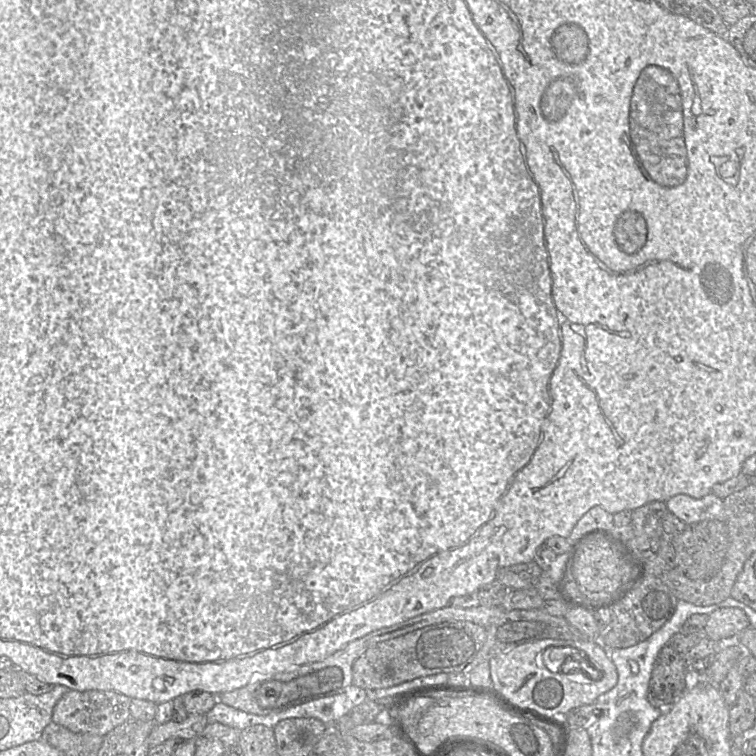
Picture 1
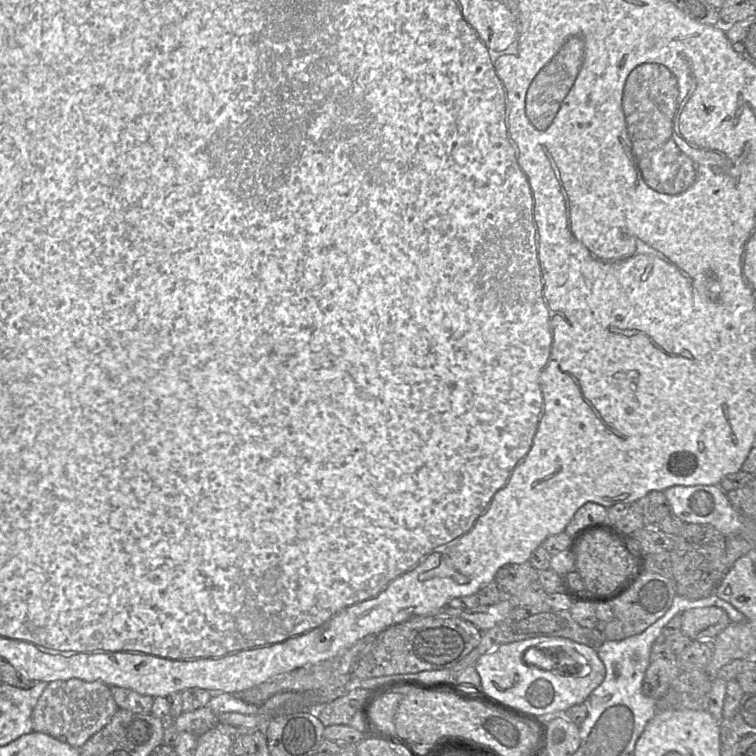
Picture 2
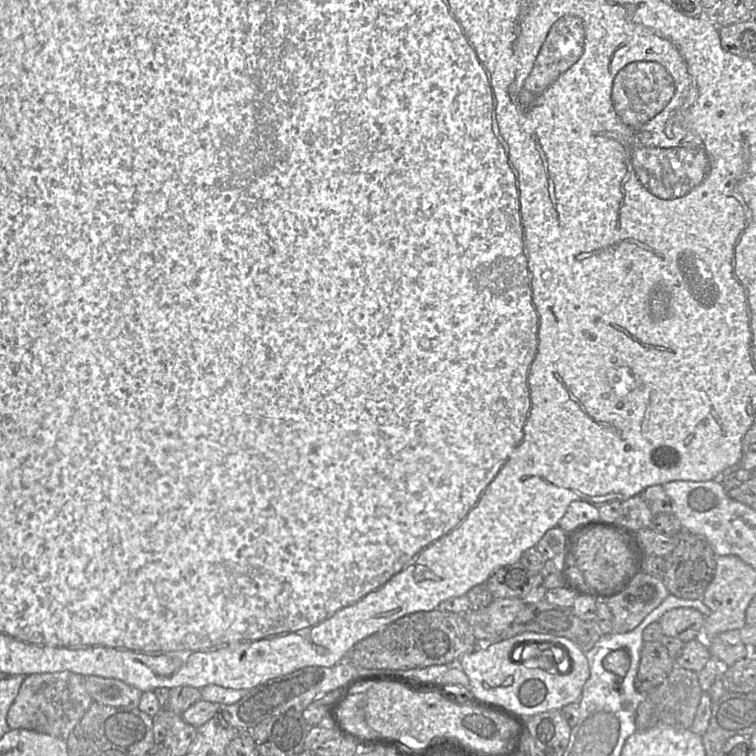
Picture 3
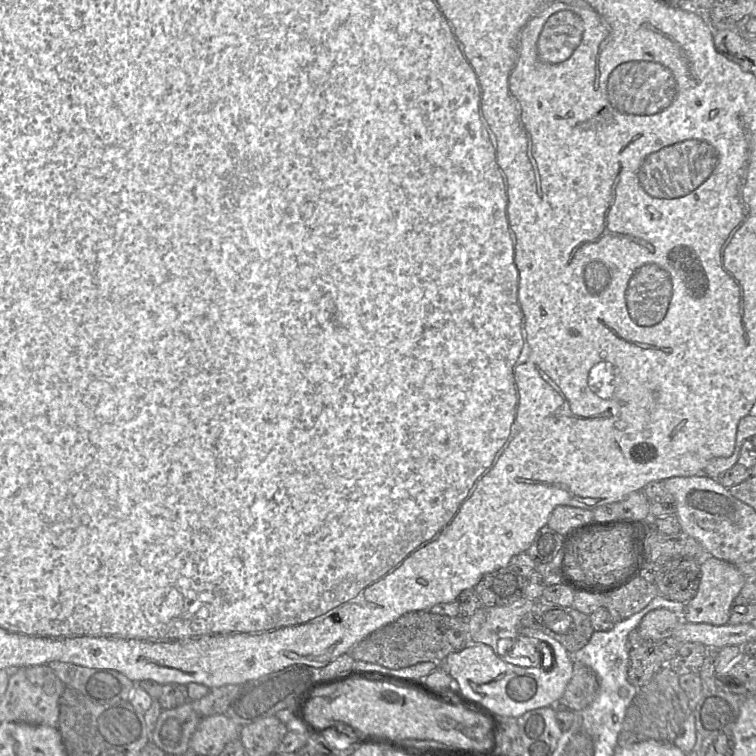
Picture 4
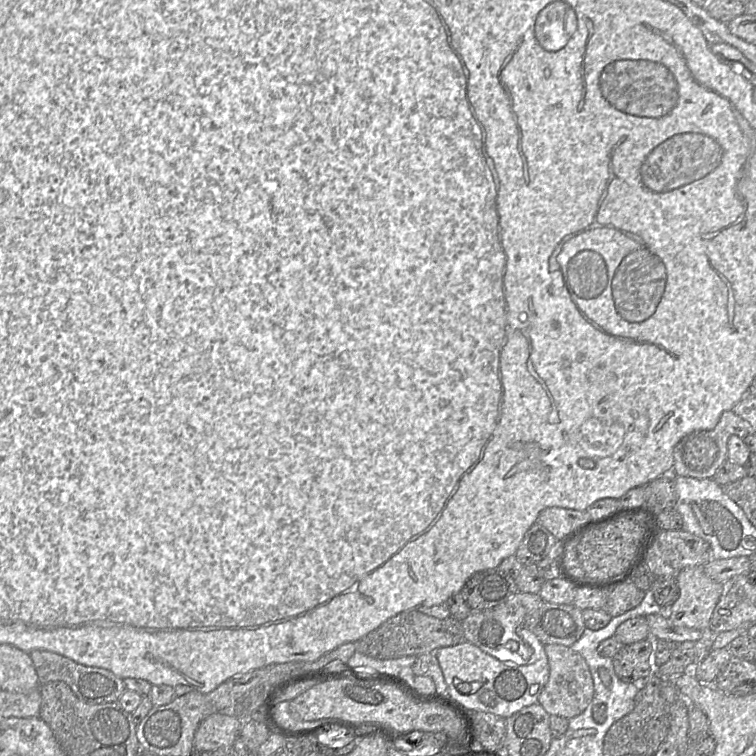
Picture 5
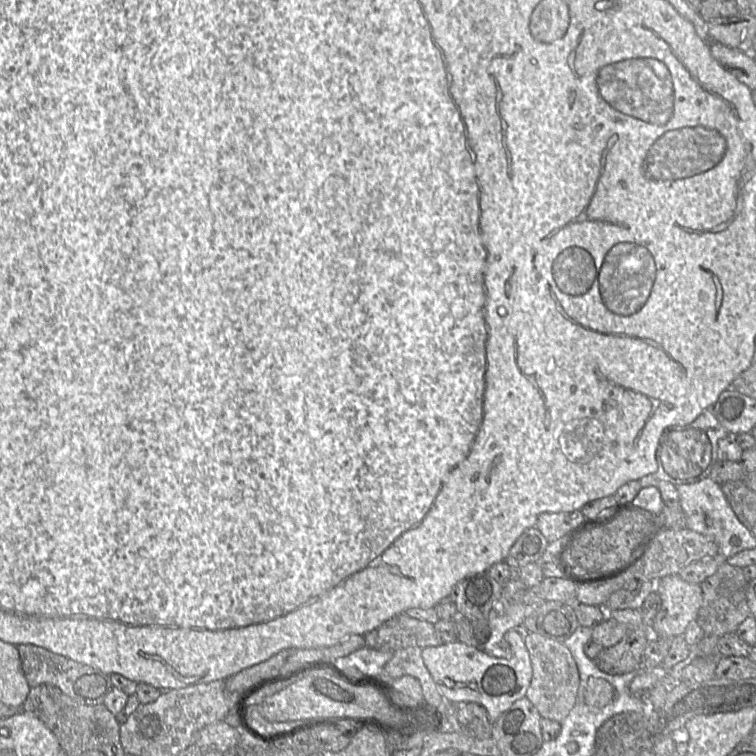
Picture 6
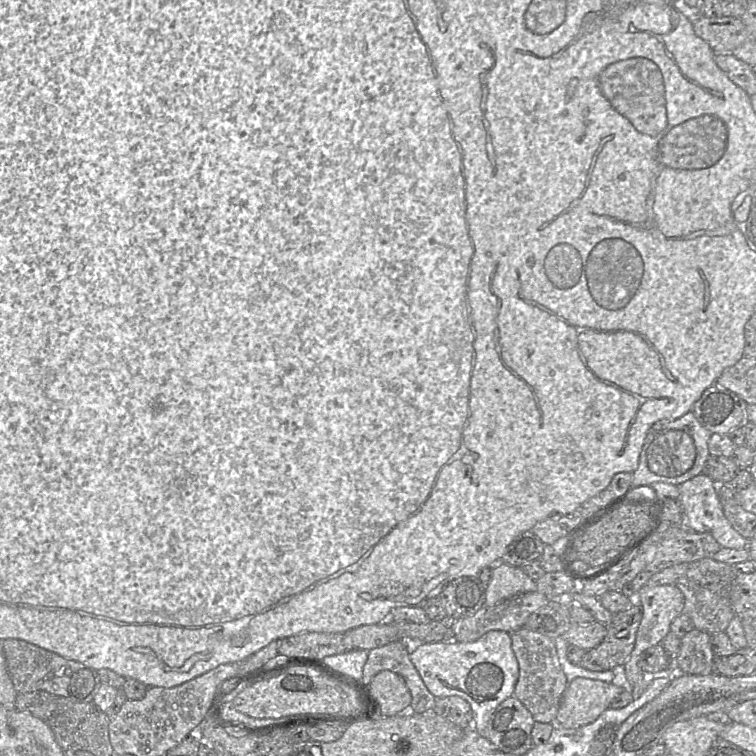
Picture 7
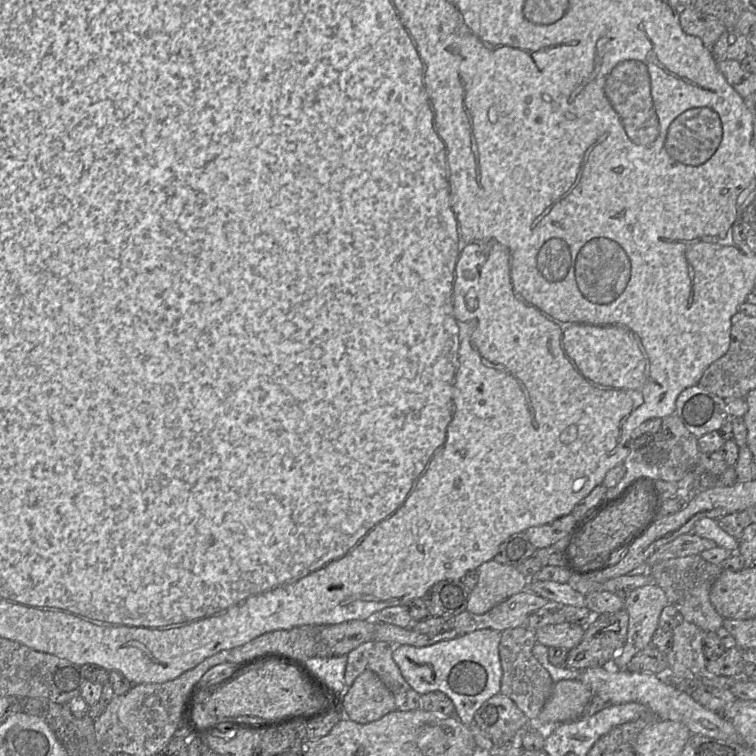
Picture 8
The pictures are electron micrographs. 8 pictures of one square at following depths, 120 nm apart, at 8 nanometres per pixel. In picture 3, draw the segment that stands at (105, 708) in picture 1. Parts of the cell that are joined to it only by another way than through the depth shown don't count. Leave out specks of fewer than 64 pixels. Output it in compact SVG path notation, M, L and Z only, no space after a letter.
M72 672L37 673L25 676L7 713L10 729L27 729L66 739L93 703L83 686L83 676Z

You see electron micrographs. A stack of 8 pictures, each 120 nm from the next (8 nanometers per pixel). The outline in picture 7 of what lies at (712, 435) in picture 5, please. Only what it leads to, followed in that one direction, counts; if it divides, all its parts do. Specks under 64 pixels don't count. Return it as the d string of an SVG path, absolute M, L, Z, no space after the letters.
M692 412L677 419L664 419L650 429L642 447L639 464L632 473L632 487L669 483L679 486L703 473L710 457L708 441L713 433L703 427Z

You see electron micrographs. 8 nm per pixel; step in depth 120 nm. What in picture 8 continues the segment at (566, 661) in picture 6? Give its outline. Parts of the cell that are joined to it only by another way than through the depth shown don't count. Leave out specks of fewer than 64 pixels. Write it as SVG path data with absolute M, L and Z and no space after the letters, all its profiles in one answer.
M520 626L502 631L499 644L502 667L500 693L509 697L529 720L537 719L555 684L532 653L535 643L535 631Z

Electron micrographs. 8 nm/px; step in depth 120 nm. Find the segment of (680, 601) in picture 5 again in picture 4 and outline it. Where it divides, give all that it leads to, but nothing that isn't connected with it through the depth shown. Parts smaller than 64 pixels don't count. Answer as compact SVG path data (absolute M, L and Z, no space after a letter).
M705 556L700 564L701 578L695 596L686 603L684 621L691 623L728 624L732 602L739 594L747 577L728 561L714 556Z

